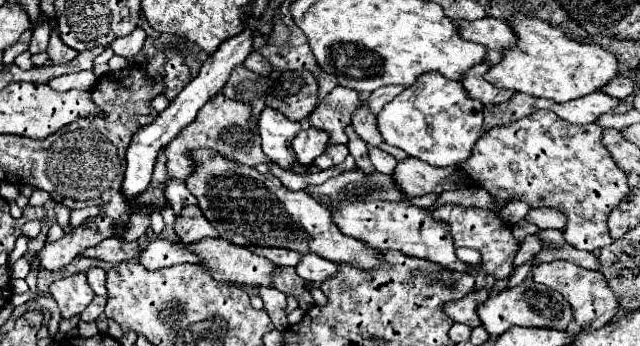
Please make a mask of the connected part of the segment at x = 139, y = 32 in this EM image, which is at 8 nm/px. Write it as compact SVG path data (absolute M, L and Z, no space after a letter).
M136 28L132 34L124 36L124 38L118 38L110 44L110 48L114 50L114 54L118 56L124 56L124 58L134 58L142 46L144 46L144 40L146 40L146 34L142 28Z

